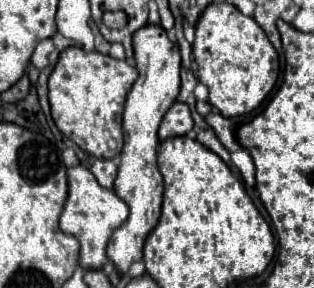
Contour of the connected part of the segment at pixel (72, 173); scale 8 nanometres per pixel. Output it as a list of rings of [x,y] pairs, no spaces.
[[[77,164],[67,168],[67,182],[69,182],[69,194],[67,202],[61,212],[61,230],[65,234],[73,234],[81,242],[81,254],[79,254],[79,264],[83,268],[101,268],[107,262],[107,242],[113,234],[115,228],[119,228],[129,214],[127,204],[113,192],[103,188],[95,176],[91,174],[89,168]]]

